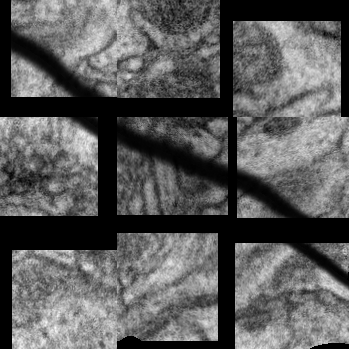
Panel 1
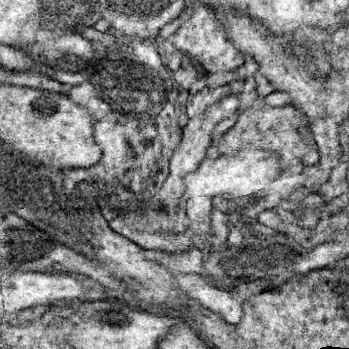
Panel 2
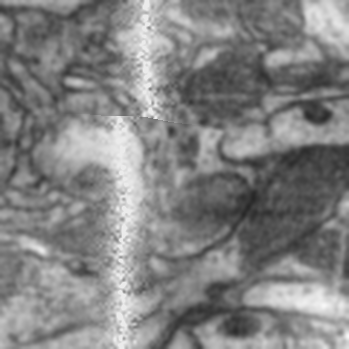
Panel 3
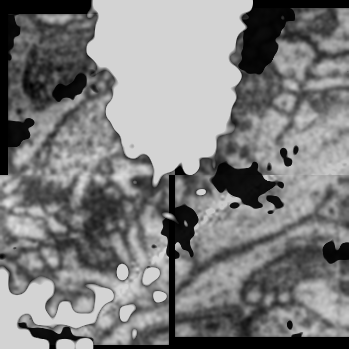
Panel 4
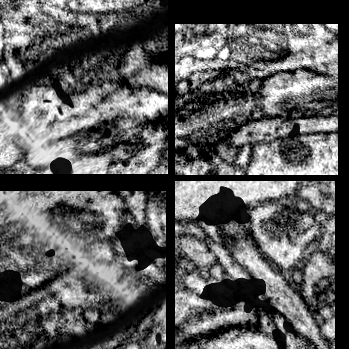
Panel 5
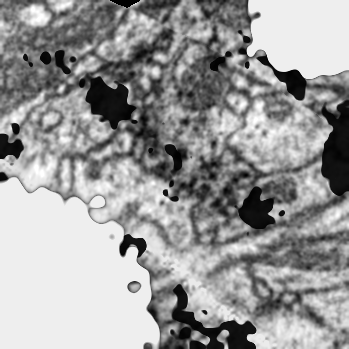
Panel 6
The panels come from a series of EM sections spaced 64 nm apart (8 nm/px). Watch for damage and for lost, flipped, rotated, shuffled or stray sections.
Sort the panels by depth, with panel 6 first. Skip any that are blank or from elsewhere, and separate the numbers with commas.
6, 4, 1, 2, 3, 5

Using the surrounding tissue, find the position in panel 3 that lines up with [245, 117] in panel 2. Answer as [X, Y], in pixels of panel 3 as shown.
[104, 95]

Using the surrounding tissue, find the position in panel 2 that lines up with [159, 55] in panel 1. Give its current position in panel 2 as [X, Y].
[151, 47]

